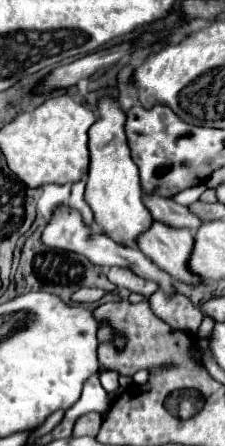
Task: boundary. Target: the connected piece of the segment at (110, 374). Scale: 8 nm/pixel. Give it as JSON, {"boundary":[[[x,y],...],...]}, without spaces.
{"boundary":[[[100,369],[98,371],[98,377],[100,377],[100,383],[106,391],[116,391],[118,389],[118,371],[110,371],[110,369]]]}

